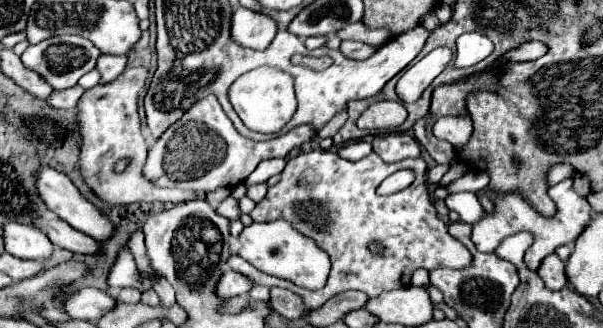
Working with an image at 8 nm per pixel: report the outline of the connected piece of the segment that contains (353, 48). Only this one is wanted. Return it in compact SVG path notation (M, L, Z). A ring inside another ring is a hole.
M351 40L341 42L341 52L343 52L347 58L355 58L355 60L365 60L365 58L369 58L375 50L377 50L377 46L369 46L369 44L363 44L363 42L351 42Z

